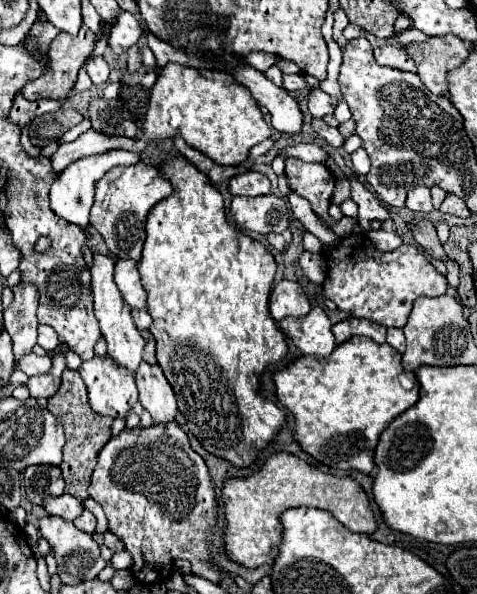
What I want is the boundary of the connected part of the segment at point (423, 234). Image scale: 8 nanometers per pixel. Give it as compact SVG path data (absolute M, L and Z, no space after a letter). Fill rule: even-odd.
M419 219L415 225L409 225L415 241L423 247L423 251L433 257L433 259L439 259L439 261L447 261L447 255L437 239L437 231L433 227L433 223L429 219Z

